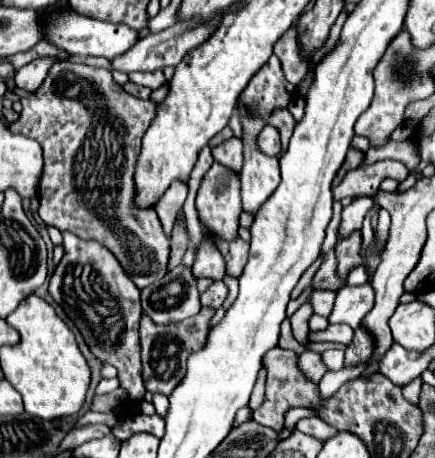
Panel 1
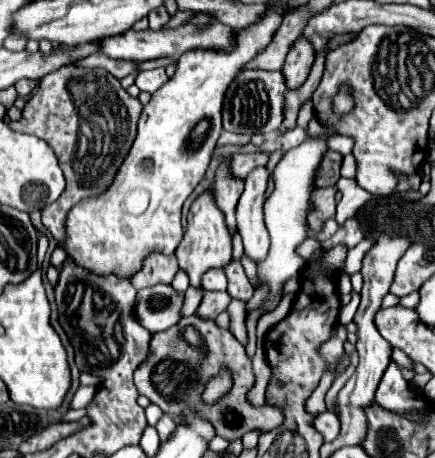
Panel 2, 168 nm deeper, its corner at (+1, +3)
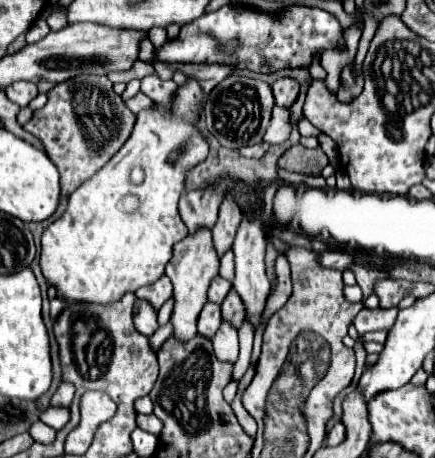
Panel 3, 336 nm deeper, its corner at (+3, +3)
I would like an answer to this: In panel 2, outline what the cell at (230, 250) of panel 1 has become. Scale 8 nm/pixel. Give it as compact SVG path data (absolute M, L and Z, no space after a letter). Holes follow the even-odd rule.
M231 260L225 268L225 274L229 278L229 286L227 286L227 292L231 294L231 298L239 298L243 302L251 300L253 296L253 288L251 288L251 282L249 278L245 276L245 270L241 266L241 260Z

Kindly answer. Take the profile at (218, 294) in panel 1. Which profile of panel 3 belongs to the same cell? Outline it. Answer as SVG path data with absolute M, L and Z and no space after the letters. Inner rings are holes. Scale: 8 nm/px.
M207 302L199 316L199 334L211 340L219 330L219 326L221 326L221 308L213 302Z

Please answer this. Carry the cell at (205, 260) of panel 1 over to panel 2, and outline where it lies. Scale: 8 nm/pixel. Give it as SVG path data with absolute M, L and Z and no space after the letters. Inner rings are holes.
M223 268L207 270L207 272L203 274L201 286L203 286L205 290L225 290L225 288L227 288L227 276L225 276Z

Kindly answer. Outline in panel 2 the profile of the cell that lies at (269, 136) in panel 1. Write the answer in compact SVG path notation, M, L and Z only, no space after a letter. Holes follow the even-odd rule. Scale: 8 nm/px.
M251 152L251 154L235 154L231 158L231 172L239 178L245 178L255 166L267 164L267 154L265 152Z

